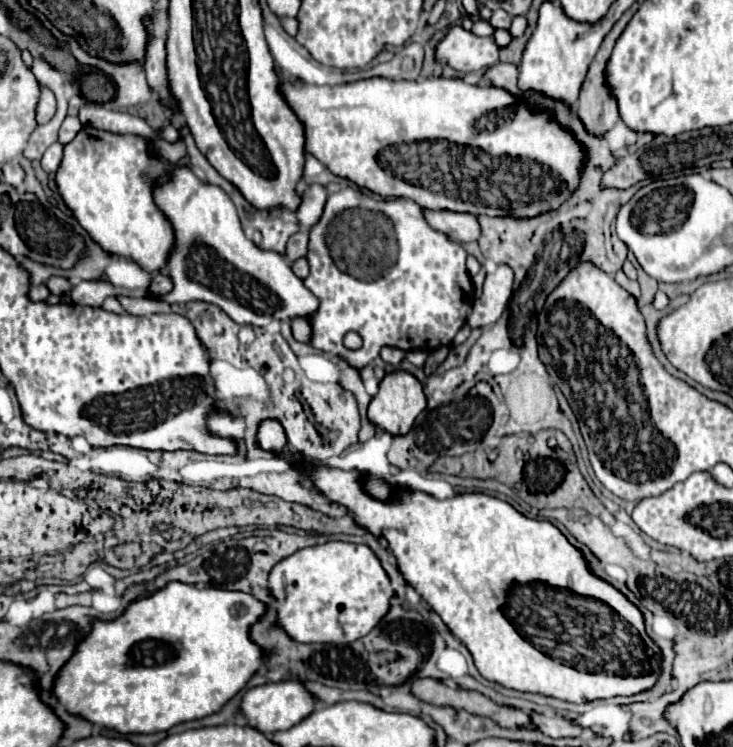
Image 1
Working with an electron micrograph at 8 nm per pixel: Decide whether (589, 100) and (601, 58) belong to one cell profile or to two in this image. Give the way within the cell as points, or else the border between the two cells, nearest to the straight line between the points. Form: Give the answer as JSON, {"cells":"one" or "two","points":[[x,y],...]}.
{"cells":"one","points":[[596,79]]}

